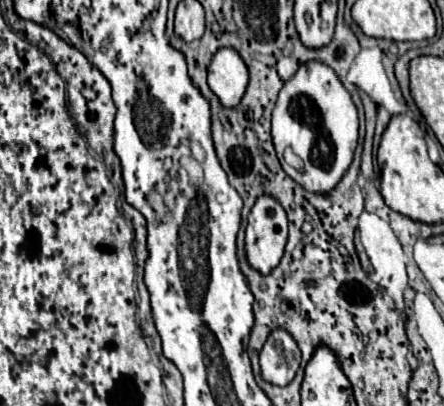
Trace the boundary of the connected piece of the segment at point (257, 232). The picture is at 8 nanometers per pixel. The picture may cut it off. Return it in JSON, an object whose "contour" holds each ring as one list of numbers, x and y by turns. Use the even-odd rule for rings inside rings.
{"contour":[[261,195,255,201,245,231,245,251,253,269,269,273,281,261,287,225,285,209,271,195]]}

